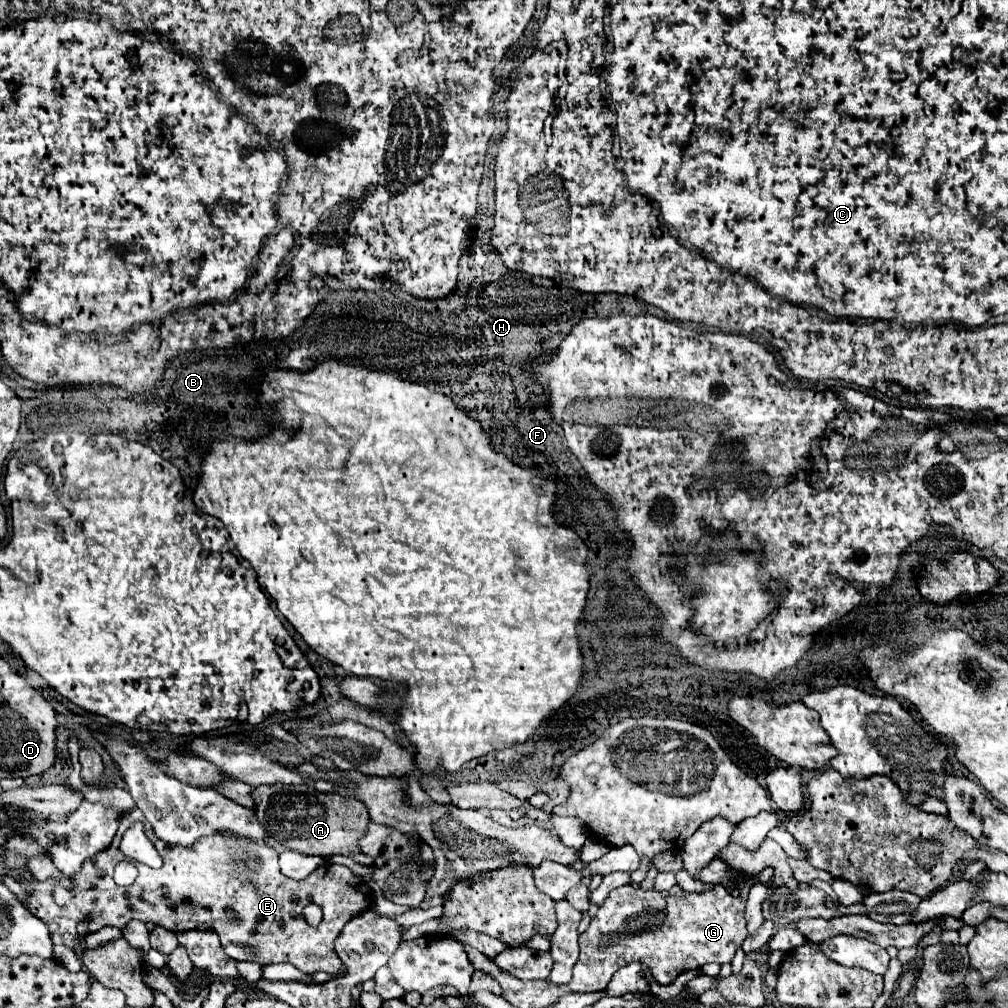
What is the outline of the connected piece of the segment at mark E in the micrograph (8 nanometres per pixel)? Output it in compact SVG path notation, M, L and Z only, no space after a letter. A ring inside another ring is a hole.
M133 809L121 817L113 843L93 859L87 859L81 871L73 875L73 881L75 899L67 907L59 907L53 901L51 883L39 883L37 879L33 879L27 901L27 909L31 909L35 917L43 923L59 925L59 937L53 937L53 941L71 949L77 947L77 921L87 915L93 917L89 923L89 933L105 925L115 925L121 929L129 919L139 919L171 931L215 931L221 937L225 953L237 961L255 961L259 965L287 961L301 973L325 971L333 977L339 975L345 965L339 959L337 965L333 965L333 931L325 931L327 925L331 927L333 921L349 921L351 917L367 911L371 905L369 885L361 879L351 879L349 867L325 863L309 877L295 881L281 873L275 849L249 839L239 839L235 835L211 835L189 849L169 847L155 839L151 825L143 819L139 809ZM135 821L143 821L145 835L155 843L163 857L163 867L151 869L135 861L135 867L139 869L135 883L129 887L119 887L113 881L113 869L119 861L123 861L119 843L123 833ZM311 903L319 905L323 911L323 919L315 927L309 925L303 915L303 909ZM229 909L237 915L237 923L229 919ZM247 943L255 945L259 955L251 957L251 953L243 949Z

